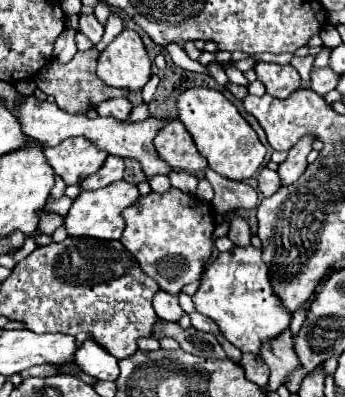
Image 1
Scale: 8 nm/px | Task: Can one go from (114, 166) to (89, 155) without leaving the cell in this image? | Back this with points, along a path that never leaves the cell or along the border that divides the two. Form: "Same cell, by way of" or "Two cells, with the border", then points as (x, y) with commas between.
Two cells, with the border (80, 182), (98, 172), (109, 155)

